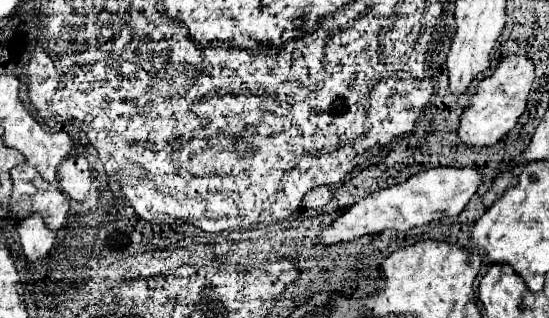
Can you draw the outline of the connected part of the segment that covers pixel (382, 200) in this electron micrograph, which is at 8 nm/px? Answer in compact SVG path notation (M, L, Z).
M438 167L438 169L426 169L416 173L414 177L390 187L376 191L352 207L344 211L342 217L334 221L324 233L318 235L318 243L322 245L334 245L340 241L350 241L362 235L372 235L372 233L382 233L386 229L394 231L408 231L412 227L426 225L434 219L442 217L454 217L464 211L472 195L478 191L478 187L484 183L482 173L476 169L466 169L466 167Z

